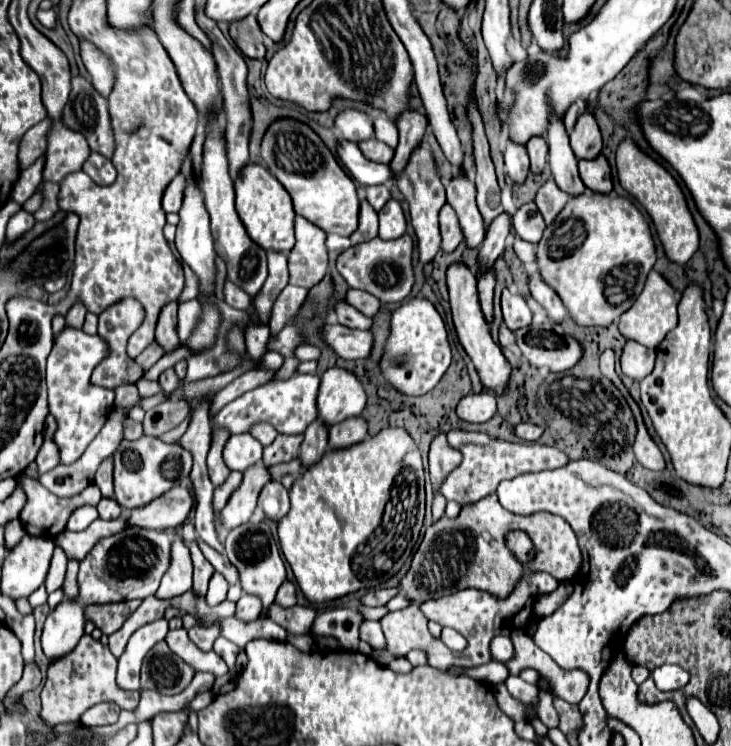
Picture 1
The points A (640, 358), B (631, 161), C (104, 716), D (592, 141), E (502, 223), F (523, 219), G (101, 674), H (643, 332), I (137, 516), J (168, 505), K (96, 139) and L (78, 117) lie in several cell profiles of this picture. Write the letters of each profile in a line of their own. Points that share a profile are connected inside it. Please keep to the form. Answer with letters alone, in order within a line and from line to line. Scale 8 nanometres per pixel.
A
B
C
D
E
F
G
H
I J
K L

